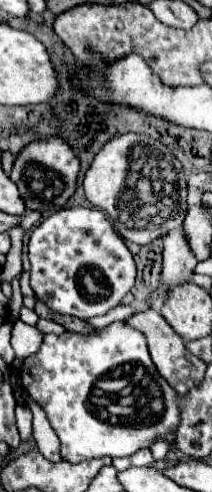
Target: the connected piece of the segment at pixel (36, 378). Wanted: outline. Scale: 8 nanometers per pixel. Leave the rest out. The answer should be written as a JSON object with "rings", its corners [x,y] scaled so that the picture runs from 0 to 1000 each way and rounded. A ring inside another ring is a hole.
{"rings":[[[538,654],[425,683],[340,675],[302,675],[283,683],[217,679],[189,715],[123,728],[104,740],[104,785],[132,805],[217,833],[226,854],[292,902],[283,923],[321,939],[387,939],[472,927],[613,927],[670,911],[708,911],[745,890],[821,902],[821,874],[840,870],[849,854],[849,801],[821,797],[821,789],[717,740],[679,679],[585,654]]]}

